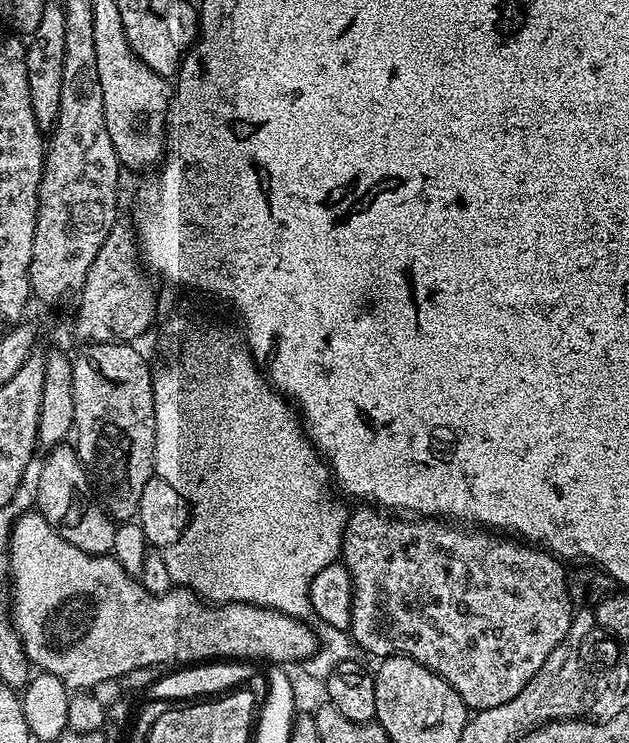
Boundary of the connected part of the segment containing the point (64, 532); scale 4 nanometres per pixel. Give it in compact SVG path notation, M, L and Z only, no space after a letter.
M56 445L41 461L40 482L35 507L41 516L46 518L50 526L62 538L66 538L71 545L92 555L107 555L113 548L115 536L110 532L90 532L90 508L86 508L84 498L78 494L82 492L82 484L89 479L80 463L73 445Z

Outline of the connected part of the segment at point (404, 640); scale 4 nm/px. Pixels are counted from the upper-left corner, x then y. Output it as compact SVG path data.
M376 506L357 508L360 509L349 515L348 525L344 527L342 549L342 563L348 567L348 573L352 576L350 635L357 649L361 653L369 652L370 655L376 656L375 658L408 656L412 660L416 660L446 682L450 682L450 686L454 686L454 690L470 710L502 706L513 700L538 674L543 663L550 658L550 654L553 654L555 648L563 643L571 628L574 605L568 596L569 573L566 571L565 565L543 547L521 542L508 534L497 534L492 530L469 530L467 527L457 526L444 518L397 518Z

